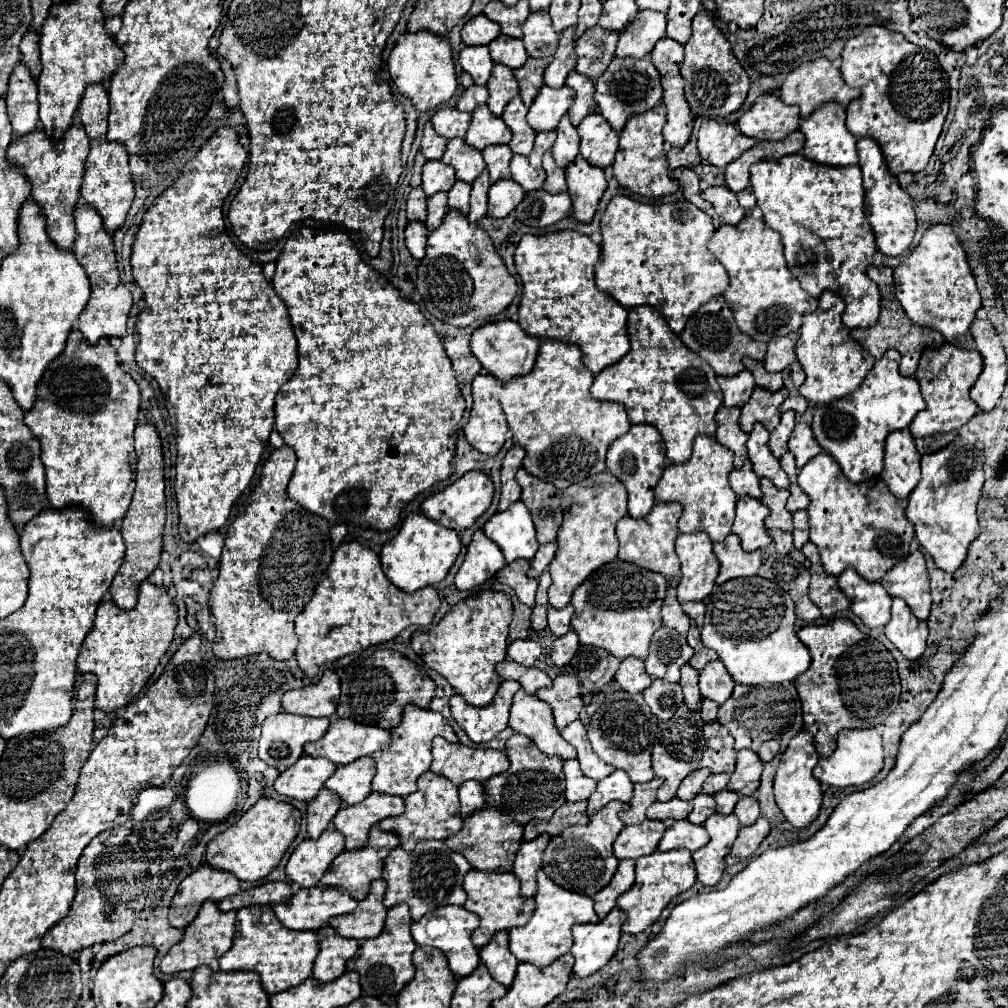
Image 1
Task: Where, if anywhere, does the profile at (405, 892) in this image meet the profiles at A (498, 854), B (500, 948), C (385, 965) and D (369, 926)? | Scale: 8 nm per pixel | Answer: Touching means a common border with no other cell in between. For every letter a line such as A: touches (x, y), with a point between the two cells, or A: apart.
A: touches (463, 856)
B: apart
C: touches (408, 908)
D: touches (385, 892)

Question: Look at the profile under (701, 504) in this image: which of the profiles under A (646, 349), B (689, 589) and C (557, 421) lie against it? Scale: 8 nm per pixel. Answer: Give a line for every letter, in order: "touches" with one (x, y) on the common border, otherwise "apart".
A: touches (692, 448)
B: touches (698, 531)
C: apart

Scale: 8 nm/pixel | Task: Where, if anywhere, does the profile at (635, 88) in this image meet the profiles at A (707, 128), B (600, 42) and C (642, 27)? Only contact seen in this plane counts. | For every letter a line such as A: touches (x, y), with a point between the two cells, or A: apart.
A: apart
B: touches (606, 68)
C: touches (630, 57)

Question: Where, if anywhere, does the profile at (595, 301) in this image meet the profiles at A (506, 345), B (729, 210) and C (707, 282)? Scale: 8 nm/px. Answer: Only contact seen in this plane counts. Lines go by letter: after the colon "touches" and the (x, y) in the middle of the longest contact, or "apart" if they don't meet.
A: touches (525, 331)
B: apart
C: touches (600, 288)

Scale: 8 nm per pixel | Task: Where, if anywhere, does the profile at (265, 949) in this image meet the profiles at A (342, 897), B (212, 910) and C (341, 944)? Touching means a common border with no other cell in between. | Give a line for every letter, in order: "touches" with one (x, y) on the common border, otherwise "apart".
A: touches (286, 926)
B: touches (232, 941)
C: touches (317, 953)

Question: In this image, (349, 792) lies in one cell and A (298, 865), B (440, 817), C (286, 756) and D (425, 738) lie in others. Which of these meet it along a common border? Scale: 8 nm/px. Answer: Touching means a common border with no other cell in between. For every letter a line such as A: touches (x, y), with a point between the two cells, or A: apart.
A: apart
B: apart
C: apart
D: touches (375, 771)

